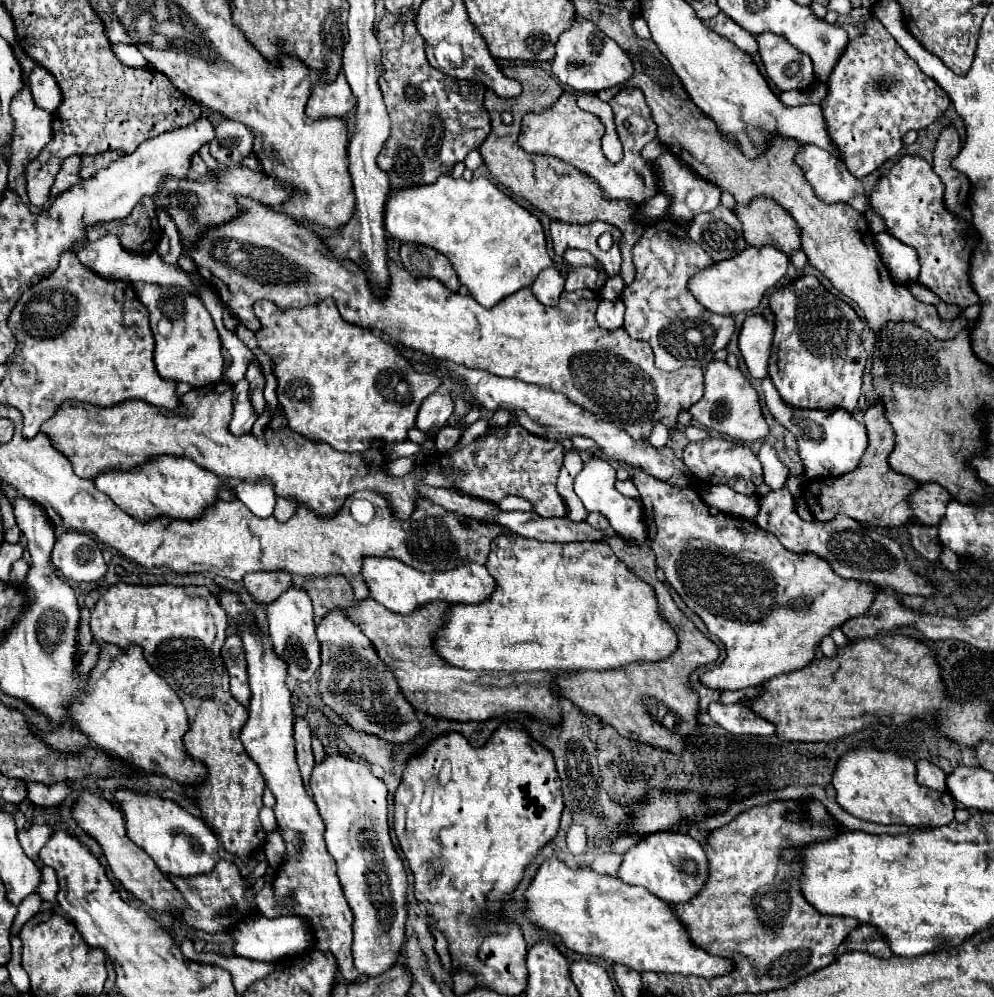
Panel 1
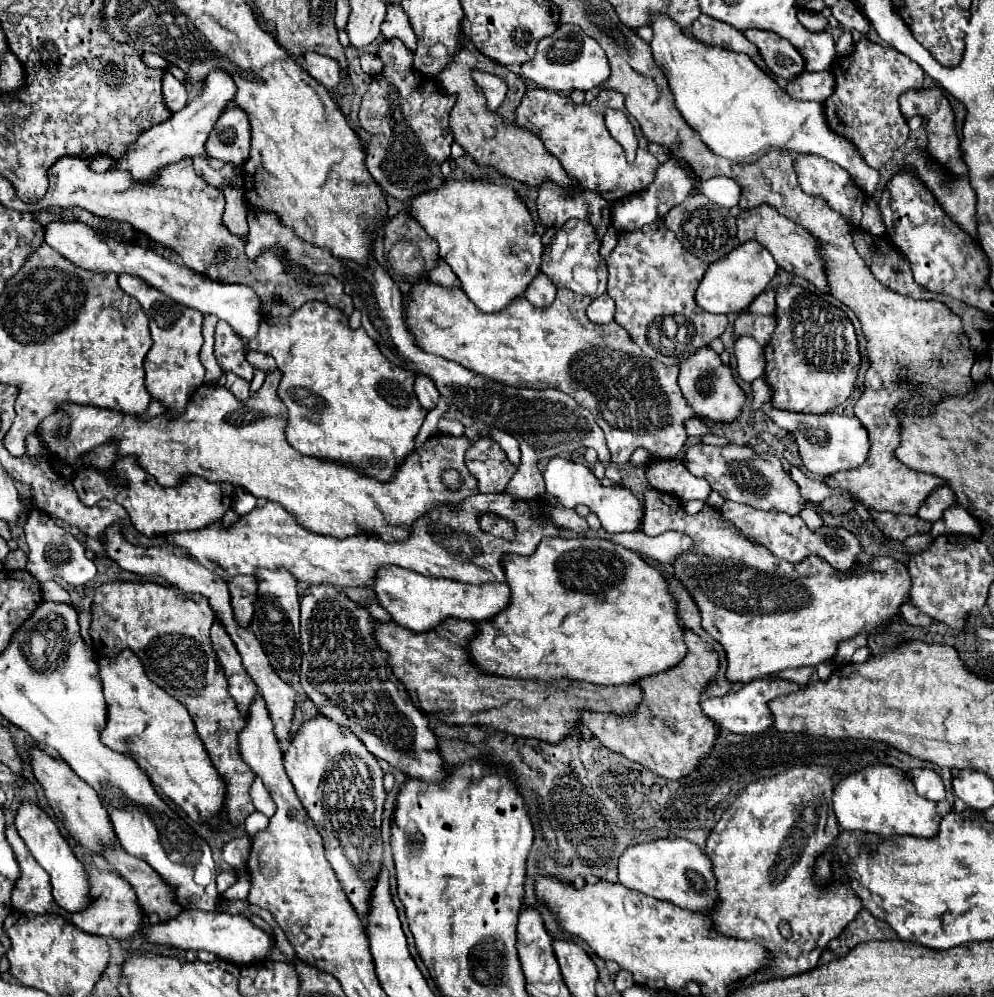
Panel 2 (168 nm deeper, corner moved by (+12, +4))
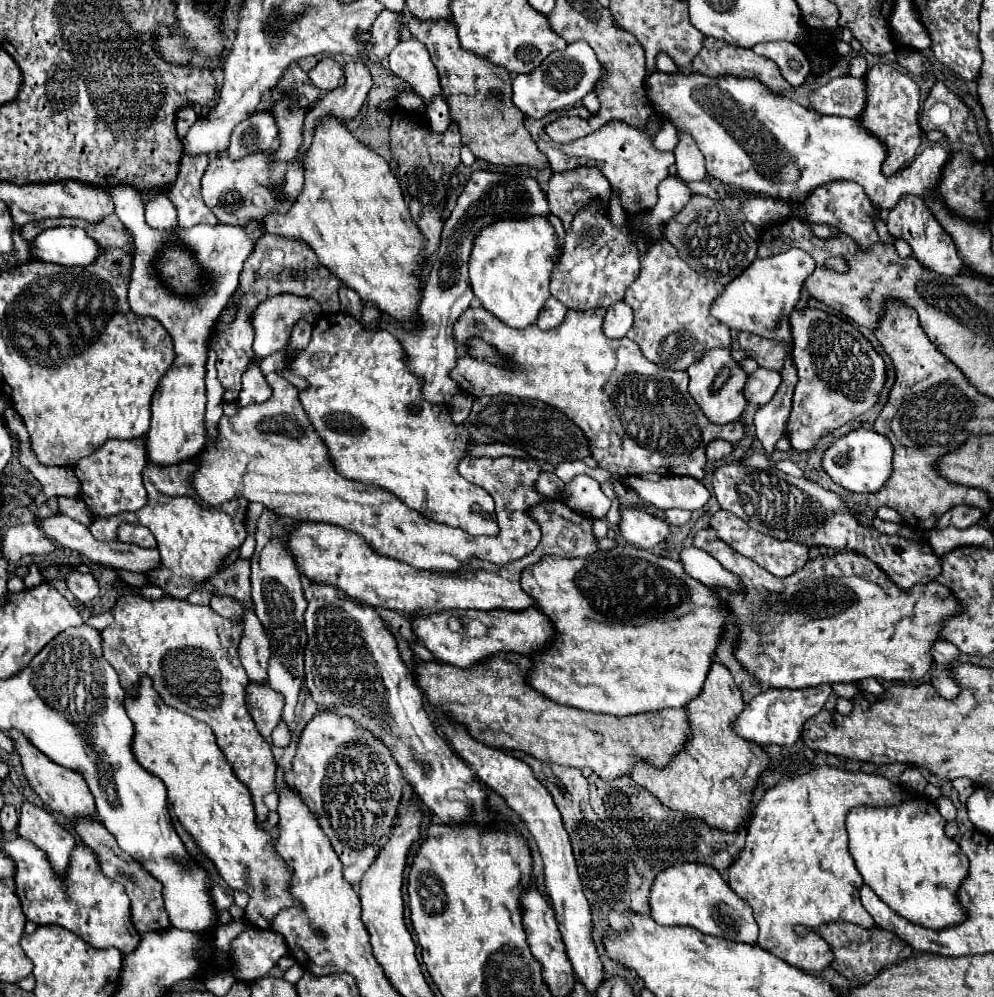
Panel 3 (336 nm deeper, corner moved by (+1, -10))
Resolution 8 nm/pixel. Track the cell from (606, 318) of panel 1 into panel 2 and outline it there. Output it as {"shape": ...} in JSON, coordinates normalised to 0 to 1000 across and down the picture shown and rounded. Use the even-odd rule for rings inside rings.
{"shape":[[[612,295],[598,299],[598,301],[594,303],[590,315],[592,315],[592,319],[594,319],[598,325],[616,323],[616,321],[618,321],[618,301],[616,301]]]}

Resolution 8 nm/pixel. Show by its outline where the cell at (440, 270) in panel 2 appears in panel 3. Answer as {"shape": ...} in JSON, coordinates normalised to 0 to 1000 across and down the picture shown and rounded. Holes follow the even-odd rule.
{"shape":[[[482,171],[476,173],[472,183],[468,185],[458,211],[448,221],[444,245],[436,257],[434,273],[426,291],[426,301],[422,307],[424,327],[418,335],[401,337],[401,343],[407,347],[407,355],[411,359],[409,367],[424,375],[428,381],[426,397],[432,403],[448,403],[452,405],[454,397],[460,393],[460,383],[452,377],[460,363],[460,347],[456,339],[456,325],[460,319],[472,309],[476,301],[476,291],[472,285],[470,263],[476,251],[476,241],[482,231],[500,221],[512,219],[532,219],[532,217],[552,217],[550,197],[542,189],[540,181],[534,177],[516,177],[510,173],[494,173]]]}

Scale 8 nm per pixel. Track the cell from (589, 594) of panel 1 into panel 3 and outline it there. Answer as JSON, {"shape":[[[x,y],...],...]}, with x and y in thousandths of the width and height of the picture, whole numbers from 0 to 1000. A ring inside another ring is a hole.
{"shape":[[[627,546],[617,552],[603,552],[591,560],[570,562],[570,560],[562,560],[562,558],[548,558],[544,564],[526,572],[524,588],[530,596],[540,600],[542,610],[554,620],[556,628],[560,630],[558,646],[552,652],[548,652],[548,656],[534,660],[538,664],[538,672],[534,672],[534,688],[538,688],[538,692],[542,692],[544,696],[550,696],[550,700],[554,700],[562,706],[591,712],[591,714],[603,714],[603,716],[615,716],[615,718],[637,718],[637,716],[663,714],[667,710],[687,710],[697,700],[701,700],[705,696],[733,614],[731,614],[731,610],[727,610],[727,602],[721,598],[721,594],[717,594],[715,590],[707,588],[705,584],[701,584],[701,582],[693,580],[693,576],[689,576],[685,562],[661,558],[655,552],[647,552],[647,550],[641,550],[635,546]]]}

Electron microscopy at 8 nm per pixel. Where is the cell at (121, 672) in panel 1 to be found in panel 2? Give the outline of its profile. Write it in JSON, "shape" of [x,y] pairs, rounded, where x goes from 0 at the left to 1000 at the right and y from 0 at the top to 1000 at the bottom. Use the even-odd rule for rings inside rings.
{"shape":[[[123,652],[117,658],[101,658],[99,670],[109,716],[107,728],[101,734],[103,746],[133,758],[151,784],[161,790],[167,800],[177,804],[195,824],[217,826],[217,818],[225,806],[225,784],[213,768],[189,712],[149,682],[133,652]]]}

